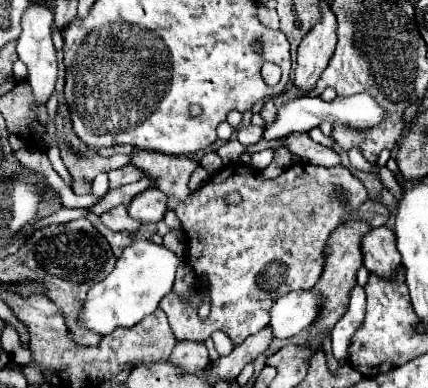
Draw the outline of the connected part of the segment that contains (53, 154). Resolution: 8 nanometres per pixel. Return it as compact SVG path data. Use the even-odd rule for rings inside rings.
M50 147L47 150L47 156L56 172L60 175L60 177L69 185L72 185L72 177L67 171L65 165L62 162L60 157L60 150L58 147Z

